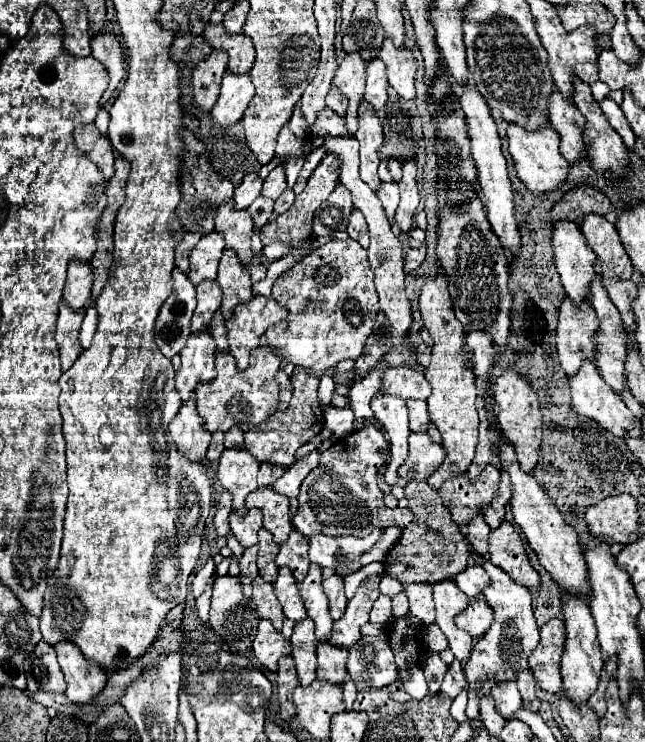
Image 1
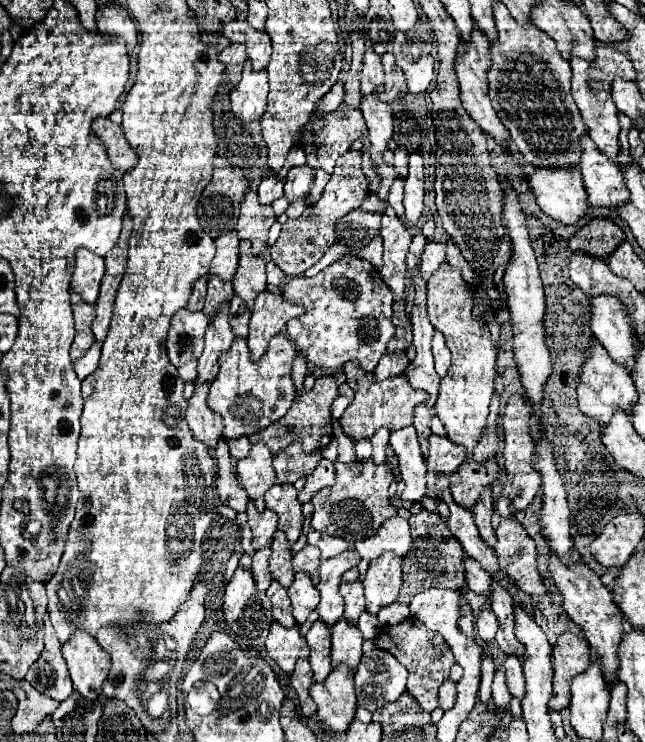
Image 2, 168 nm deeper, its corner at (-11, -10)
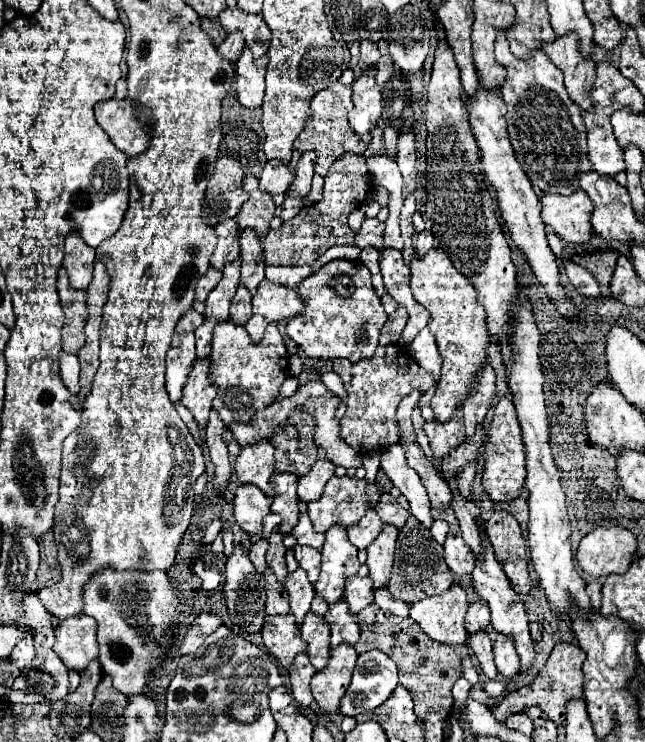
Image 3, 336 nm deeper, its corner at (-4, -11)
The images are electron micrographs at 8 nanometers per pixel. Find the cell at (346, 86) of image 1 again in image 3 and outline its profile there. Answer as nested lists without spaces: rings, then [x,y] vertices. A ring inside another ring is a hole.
[[[363,40],[361,42],[361,62],[359,62],[361,68],[375,66],[379,62],[379,58],[381,58],[381,54],[379,54],[377,46],[373,42],[369,42],[369,40]]]

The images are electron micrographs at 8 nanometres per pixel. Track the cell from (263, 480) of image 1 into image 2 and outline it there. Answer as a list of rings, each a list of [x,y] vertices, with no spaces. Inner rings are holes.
[[[292,443],[274,455],[276,481],[278,483],[294,483],[300,477],[310,475],[316,469],[316,465],[320,463],[320,459],[322,459],[320,451],[304,453],[302,443]]]

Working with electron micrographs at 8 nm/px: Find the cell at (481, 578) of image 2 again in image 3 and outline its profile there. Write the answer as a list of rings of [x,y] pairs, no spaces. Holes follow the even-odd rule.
[[[449,508],[445,514],[439,514],[437,510],[433,510],[433,516],[435,518],[441,518],[441,520],[447,520],[449,524],[449,534],[447,534],[447,540],[445,540],[445,562],[447,566],[451,568],[451,572],[457,576],[457,578],[467,578],[471,576],[473,568],[475,568],[475,556],[473,552],[465,546],[463,538],[461,538],[461,530],[459,530],[459,522],[453,514],[453,510]]]

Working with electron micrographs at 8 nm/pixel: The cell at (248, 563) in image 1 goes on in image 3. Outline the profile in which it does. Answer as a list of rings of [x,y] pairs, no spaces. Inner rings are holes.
[[[261,538],[261,540],[257,540],[257,542],[251,546],[251,550],[249,550],[249,558],[251,558],[251,562],[253,562],[253,566],[255,566],[255,570],[257,570],[259,574],[263,574],[265,568],[267,568],[267,564],[265,564],[267,546],[269,546],[267,540]]]

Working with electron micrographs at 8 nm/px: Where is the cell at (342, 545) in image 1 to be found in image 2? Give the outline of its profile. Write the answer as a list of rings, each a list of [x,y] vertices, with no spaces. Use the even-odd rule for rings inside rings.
[[[312,529],[308,543],[316,545],[322,551],[322,559],[330,559],[332,555],[338,555],[340,551],[346,551],[350,547],[350,543],[346,543],[344,539],[334,537],[334,535],[326,535],[326,533],[318,533],[314,529]]]

